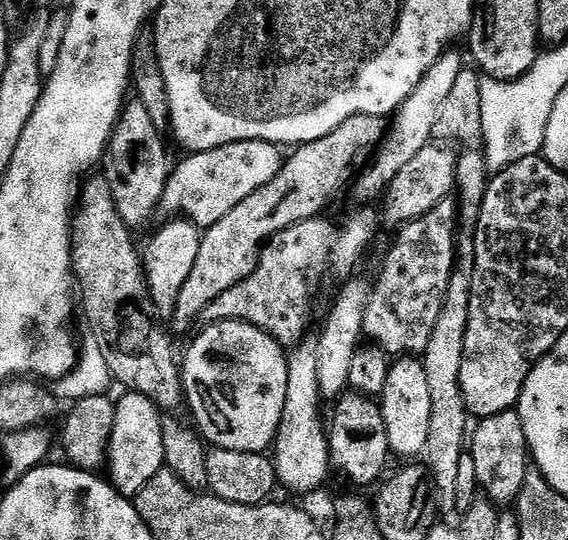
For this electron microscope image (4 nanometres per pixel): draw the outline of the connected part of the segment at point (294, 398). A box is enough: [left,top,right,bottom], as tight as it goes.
[271,344,331,494]

